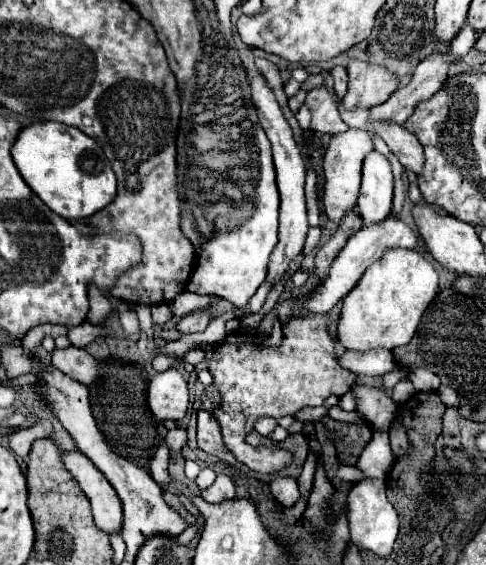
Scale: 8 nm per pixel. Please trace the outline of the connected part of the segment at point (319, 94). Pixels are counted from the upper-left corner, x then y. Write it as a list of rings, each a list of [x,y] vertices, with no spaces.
[[[320,85],[312,89],[306,97],[306,105],[312,111],[312,129],[320,133],[340,133],[346,131],[348,125],[340,119],[340,111],[336,105],[334,95],[326,89],[326,85]]]

